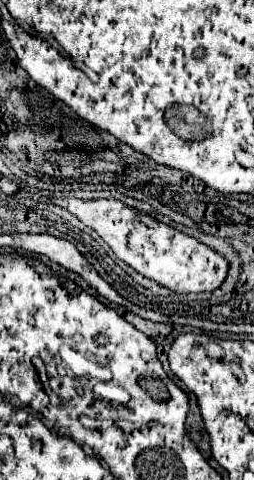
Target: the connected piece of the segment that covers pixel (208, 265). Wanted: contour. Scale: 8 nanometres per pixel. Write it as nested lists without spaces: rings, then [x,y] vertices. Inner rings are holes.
[[[66,198],[64,208],[72,212],[78,220],[82,220],[86,226],[96,230],[98,236],[112,248],[112,252],[120,260],[124,260],[128,266],[132,266],[142,276],[158,282],[160,286],[166,286],[174,292],[186,292],[186,294],[194,292],[196,294],[196,292],[216,290],[226,278],[228,262],[218,252],[154,220],[152,216],[146,216],[140,210],[126,206],[120,200]]]

